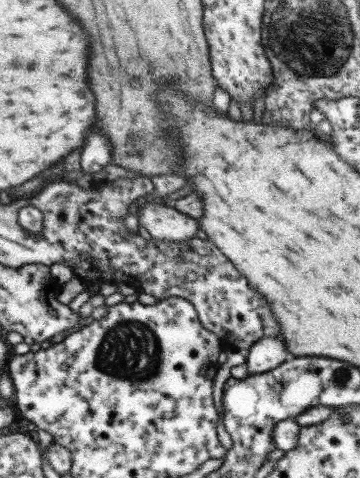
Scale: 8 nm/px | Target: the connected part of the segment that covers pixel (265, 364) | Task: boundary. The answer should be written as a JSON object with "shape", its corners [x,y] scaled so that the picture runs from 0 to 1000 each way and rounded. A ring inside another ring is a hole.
{"shape":[[[783,703],[728,707],[683,738],[689,782],[731,782],[764,774],[811,749],[794,713]]]}

